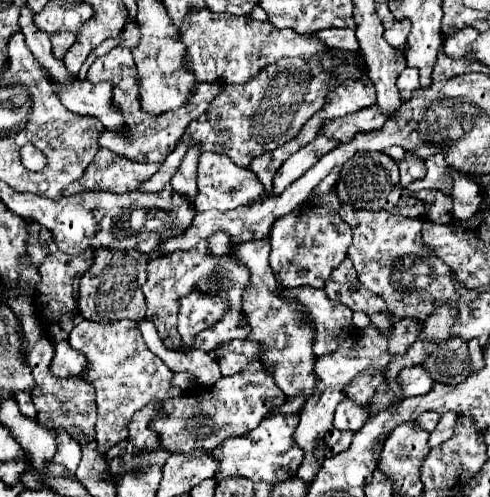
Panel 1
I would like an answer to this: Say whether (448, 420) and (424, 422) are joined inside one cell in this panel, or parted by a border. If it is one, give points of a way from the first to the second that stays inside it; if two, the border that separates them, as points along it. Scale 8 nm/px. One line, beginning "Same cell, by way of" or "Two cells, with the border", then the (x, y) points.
Two cells, with the border (430, 434), (435, 430), (435, 427), (437, 427), (437, 425), (439, 424), (440, 416)

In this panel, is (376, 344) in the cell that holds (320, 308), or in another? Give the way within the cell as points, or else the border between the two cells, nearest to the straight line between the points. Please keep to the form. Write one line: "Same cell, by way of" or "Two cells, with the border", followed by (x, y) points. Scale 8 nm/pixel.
Two cells, with the border (318, 358), (333, 352), (334, 348), (339, 347), (341, 343), (344, 343), (350, 336), (354, 335), (355, 330)

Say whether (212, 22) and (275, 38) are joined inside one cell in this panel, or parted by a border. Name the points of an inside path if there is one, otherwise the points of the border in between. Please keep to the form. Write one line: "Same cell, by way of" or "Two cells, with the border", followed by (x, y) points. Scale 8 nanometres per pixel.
Same cell, by way of (221, 28)

